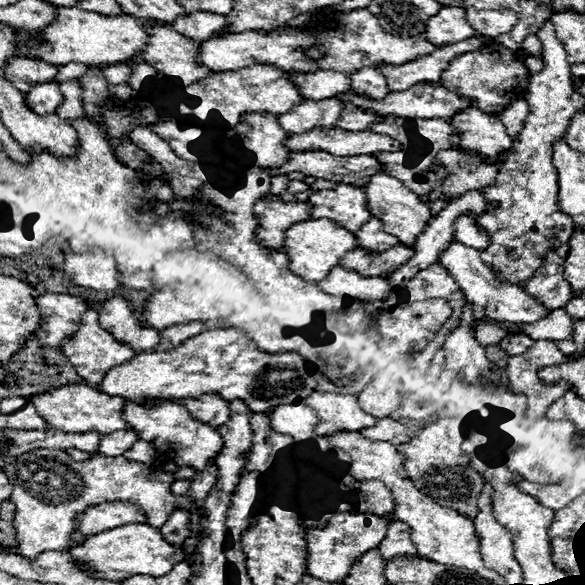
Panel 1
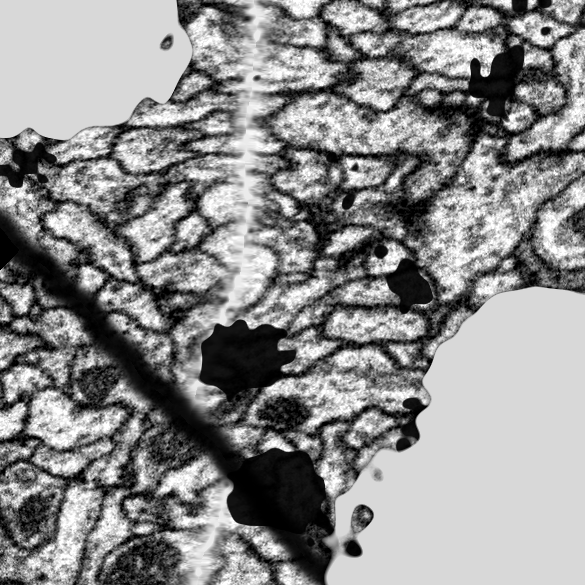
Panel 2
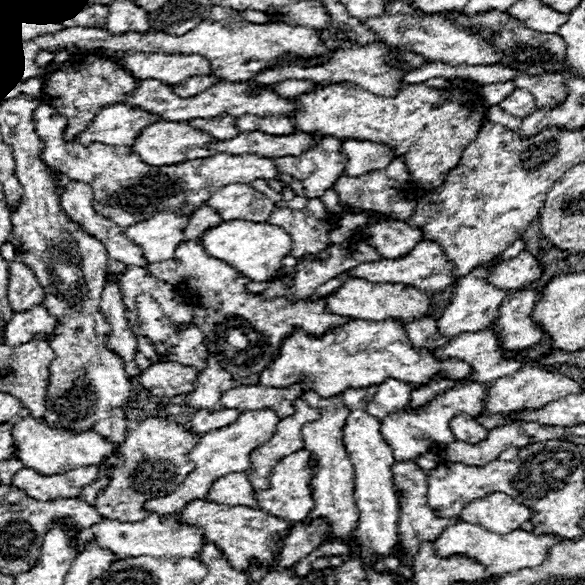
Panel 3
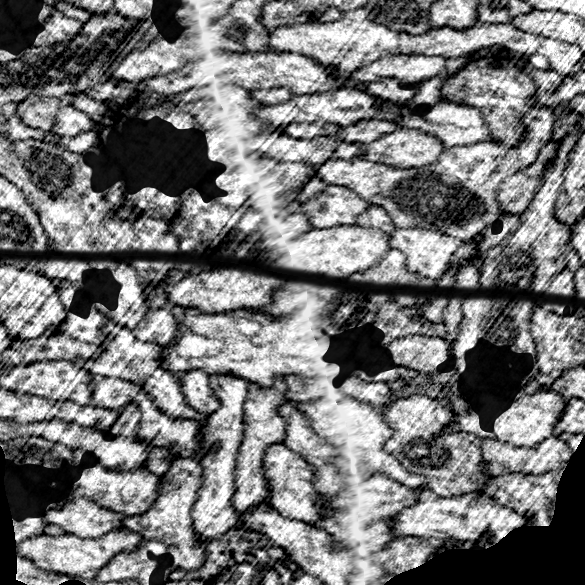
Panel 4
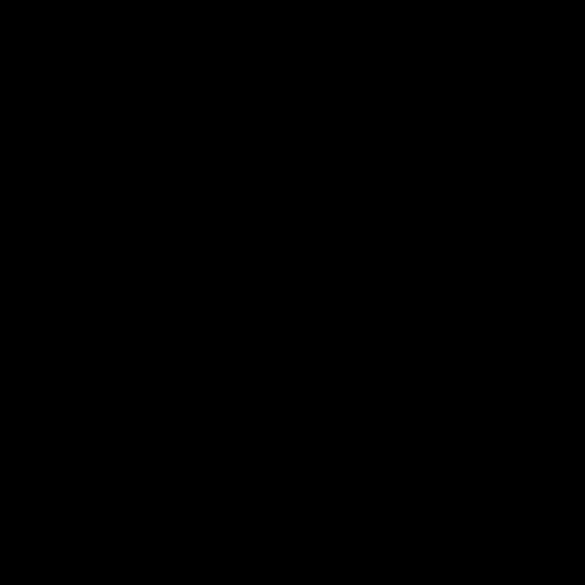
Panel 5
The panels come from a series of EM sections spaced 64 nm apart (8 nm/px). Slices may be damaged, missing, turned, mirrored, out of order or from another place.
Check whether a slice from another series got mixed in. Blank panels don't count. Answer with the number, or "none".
none

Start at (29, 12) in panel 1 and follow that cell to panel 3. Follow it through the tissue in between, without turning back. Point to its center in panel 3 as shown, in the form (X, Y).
(529, 11)

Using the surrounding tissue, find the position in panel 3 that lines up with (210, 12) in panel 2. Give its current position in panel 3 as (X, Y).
(218, 14)

